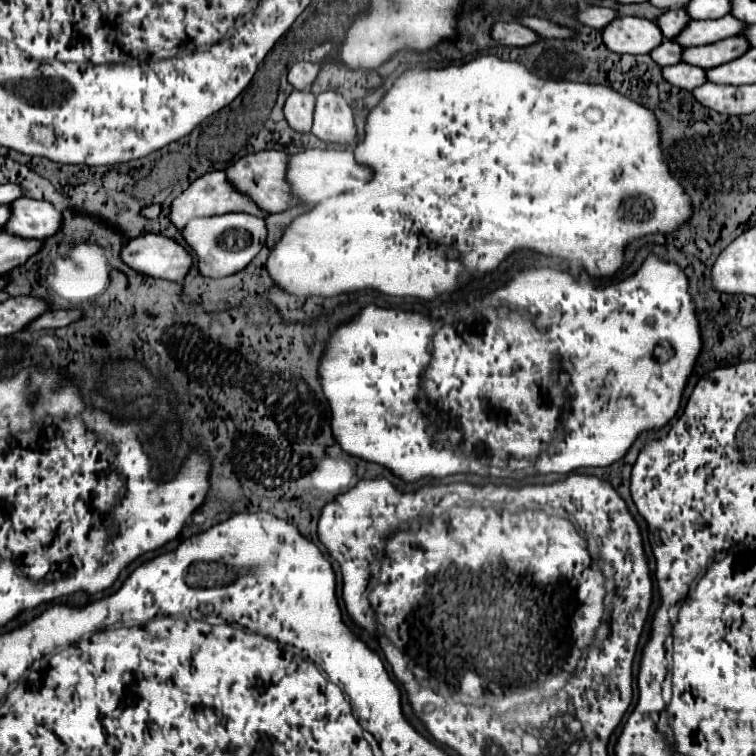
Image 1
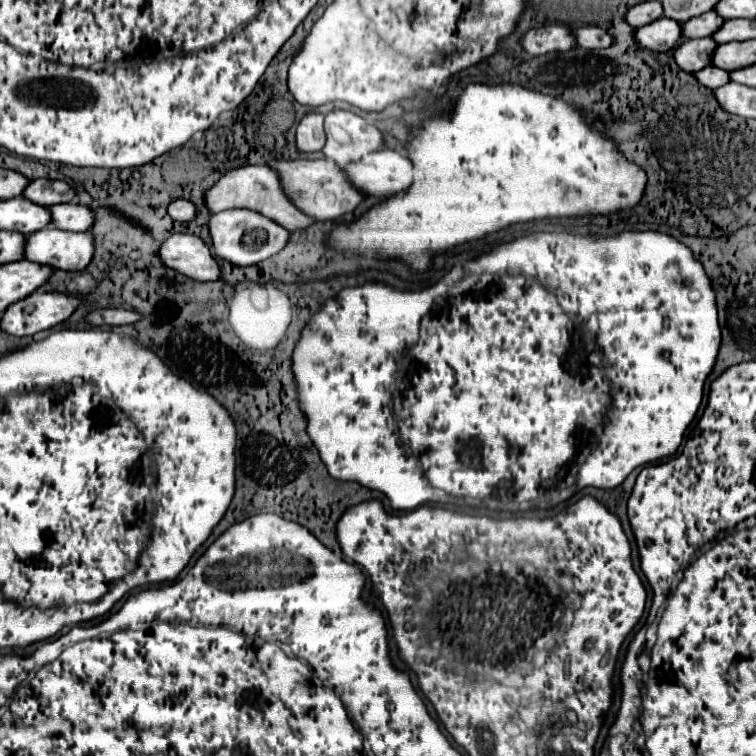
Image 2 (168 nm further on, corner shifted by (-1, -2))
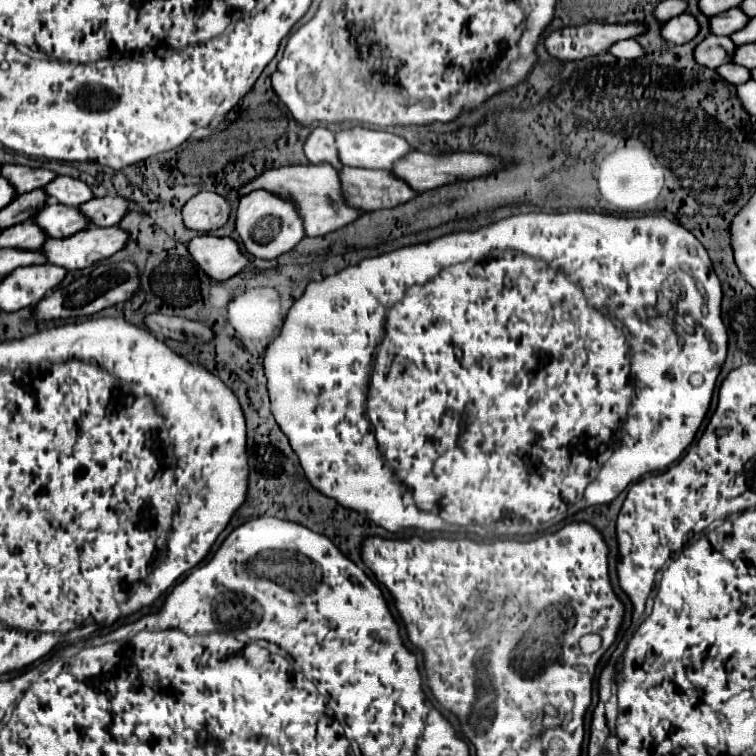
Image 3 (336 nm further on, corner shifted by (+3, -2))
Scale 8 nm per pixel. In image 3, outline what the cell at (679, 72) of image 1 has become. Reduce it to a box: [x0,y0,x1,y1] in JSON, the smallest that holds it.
[717,64,751,86]

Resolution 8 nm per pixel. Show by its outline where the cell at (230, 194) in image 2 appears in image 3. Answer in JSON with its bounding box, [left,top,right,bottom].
[239,164,361,236]

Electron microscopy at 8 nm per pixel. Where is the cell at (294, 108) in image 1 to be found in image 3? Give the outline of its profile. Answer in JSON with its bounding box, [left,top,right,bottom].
[303,126,341,170]

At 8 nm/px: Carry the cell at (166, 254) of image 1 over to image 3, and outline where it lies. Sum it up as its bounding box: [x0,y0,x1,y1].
[187,234,249,280]

